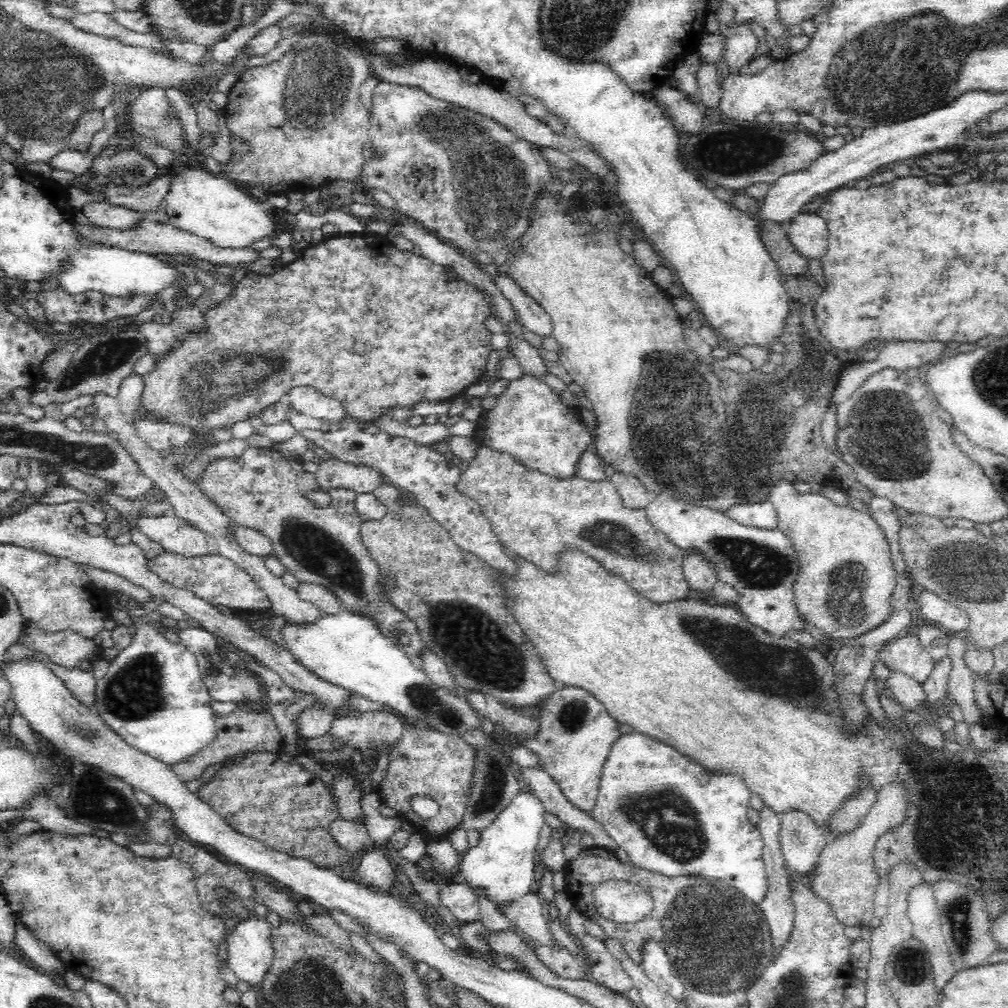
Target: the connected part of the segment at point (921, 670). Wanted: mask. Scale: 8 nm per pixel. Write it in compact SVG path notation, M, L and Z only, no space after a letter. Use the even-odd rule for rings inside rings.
M914 631L902 633L878 654L878 660L888 667L889 674L905 674L922 687L934 669L932 656L920 647Z

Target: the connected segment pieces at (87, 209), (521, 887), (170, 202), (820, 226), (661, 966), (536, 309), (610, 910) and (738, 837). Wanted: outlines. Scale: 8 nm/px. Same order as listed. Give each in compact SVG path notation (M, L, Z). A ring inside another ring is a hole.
M93 202L79 209L98 228L128 232L143 222L143 214L108 202Z
M520 784L520 790L511 801L495 814L486 828L481 830L478 845L465 853L460 853L457 874L463 878L463 882L476 889L476 892L484 892L494 906L523 897L530 892L530 886L534 882L534 850L538 846L542 824L545 823L544 813L544 805L538 799L538 795L532 791L532 787Z
M185 160L185 167L174 173L170 193L164 198L164 211L172 226L224 248L246 248L274 234L274 220L268 216L268 209L243 186L198 168L193 161Z
M817 213L798 214L790 222L787 233L796 251L807 259L820 259L827 249L827 223Z
M656 942L644 944L641 967L645 975L659 988L660 991L671 995L682 1005L684 985L674 974L669 956L662 946Z
M499 273L495 276L495 282L504 296L514 305L518 320L526 330L530 330L542 338L550 338L554 334L554 325L552 325L550 315L544 311L538 302L518 289L514 280L507 274Z
M631 879L601 882L592 896L597 912L616 923L636 923L653 914L652 894Z
M633 731L630 734L622 734L614 742L612 750L608 754L605 766L603 767L602 777L599 781L599 793L595 798L594 804L591 806L591 815L596 822L599 822L606 829L606 832L616 841L616 844L626 850L632 864L669 877L704 876L705 879L722 881L728 886L738 889L751 904L759 908L764 898L766 898L766 894L768 894L768 875L765 871L763 860L762 835L746 815L749 812L750 796L750 789L744 783L742 776L725 774L721 770L713 770L713 768L702 766L700 762L694 760L690 755L680 753L680 751L668 745L668 743L663 743L650 735Z

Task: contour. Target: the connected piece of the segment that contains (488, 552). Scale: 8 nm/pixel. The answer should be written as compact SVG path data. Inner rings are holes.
M292 408L288 422L297 433L329 452L332 458L354 466L372 468L379 472L384 483L394 485L400 492L406 490L414 494L417 504L448 530L458 546L486 561L490 567L506 571L508 575L513 573L515 566L511 557L506 555L481 506L456 489L461 470L451 462L448 454L439 453L433 446L422 446L409 438L390 436L380 431L373 422L359 421L346 415L338 422L328 422L298 414Z

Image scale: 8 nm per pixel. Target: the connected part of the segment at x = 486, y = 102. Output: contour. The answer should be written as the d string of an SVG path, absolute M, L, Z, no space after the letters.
M356 52L368 59L370 65L372 65L373 75L378 78L379 81L388 81L402 86L416 86L421 88L431 96L432 98L450 104L457 105L458 107L465 108L474 114L485 116L492 121L497 122L500 126L508 129L514 133L514 136L518 136L518 139L524 140L530 144L538 145L541 148L553 148L568 155L576 164L580 165L580 168L585 171L605 179L609 174L610 167L604 163L602 157L598 157L590 145L584 143L584 141L578 139L576 134L567 131L563 134L558 134L544 123L540 122L536 117L529 115L524 108L524 105L513 96L506 94L492 85L481 81L480 83L468 84L460 76L459 71L455 65L448 64L448 62L442 60L429 60L422 59L417 62L398 62L396 66L389 66L385 62L384 55L366 54L366 52Z

